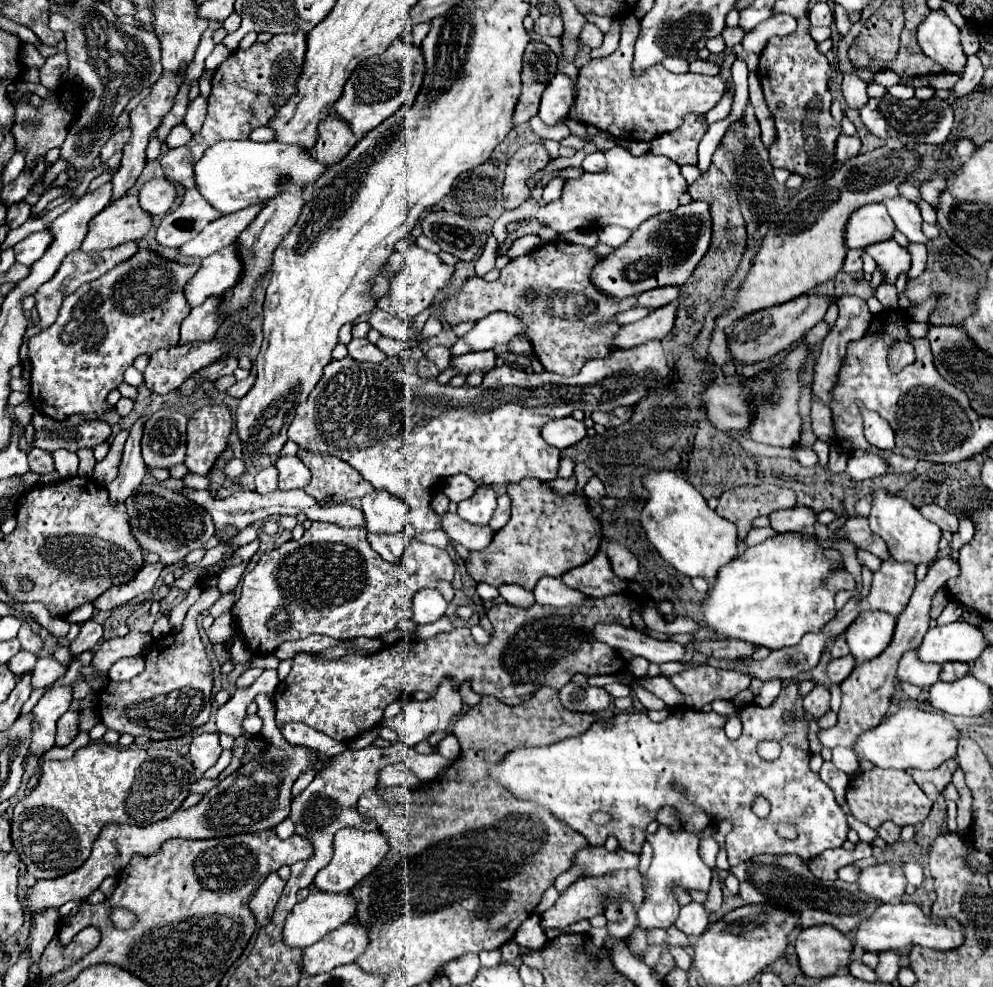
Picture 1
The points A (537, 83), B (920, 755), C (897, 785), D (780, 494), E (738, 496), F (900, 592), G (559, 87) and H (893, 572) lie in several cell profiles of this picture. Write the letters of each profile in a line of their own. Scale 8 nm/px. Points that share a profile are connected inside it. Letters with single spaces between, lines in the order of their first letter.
A
B
C
D E
F H
G

